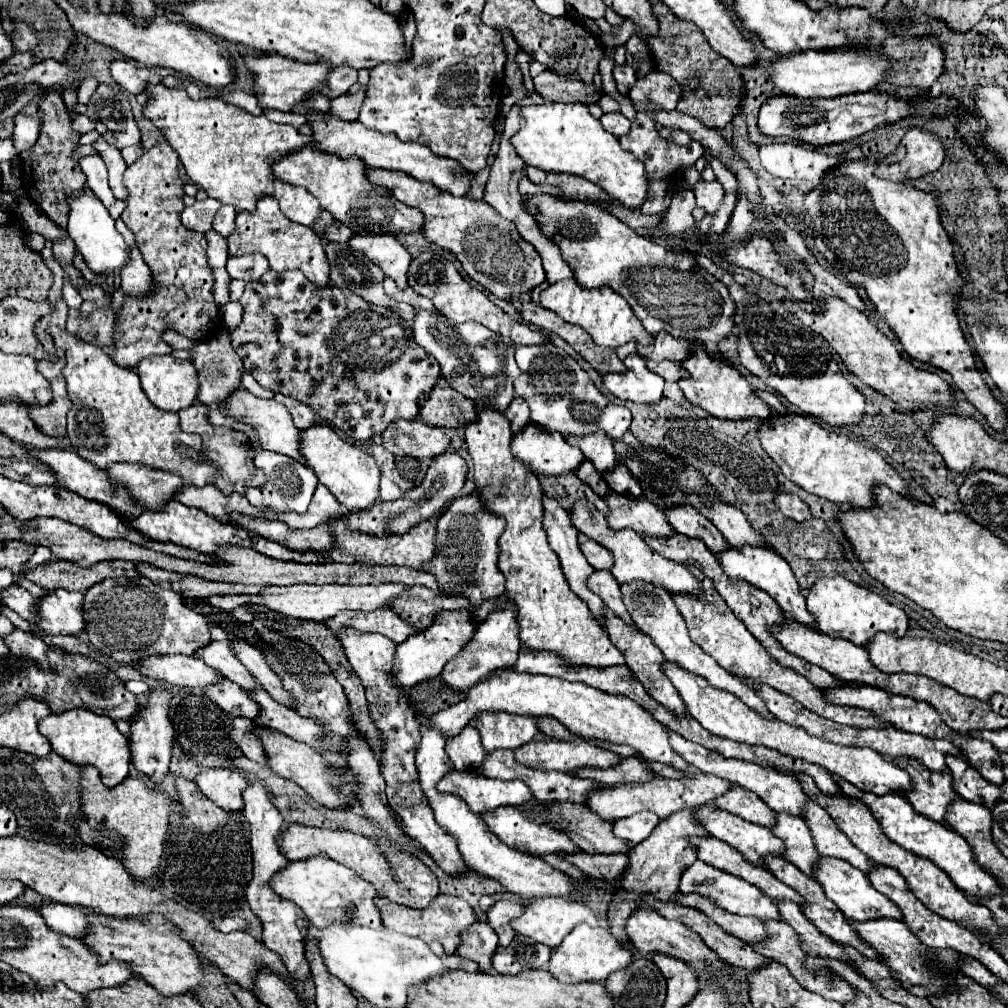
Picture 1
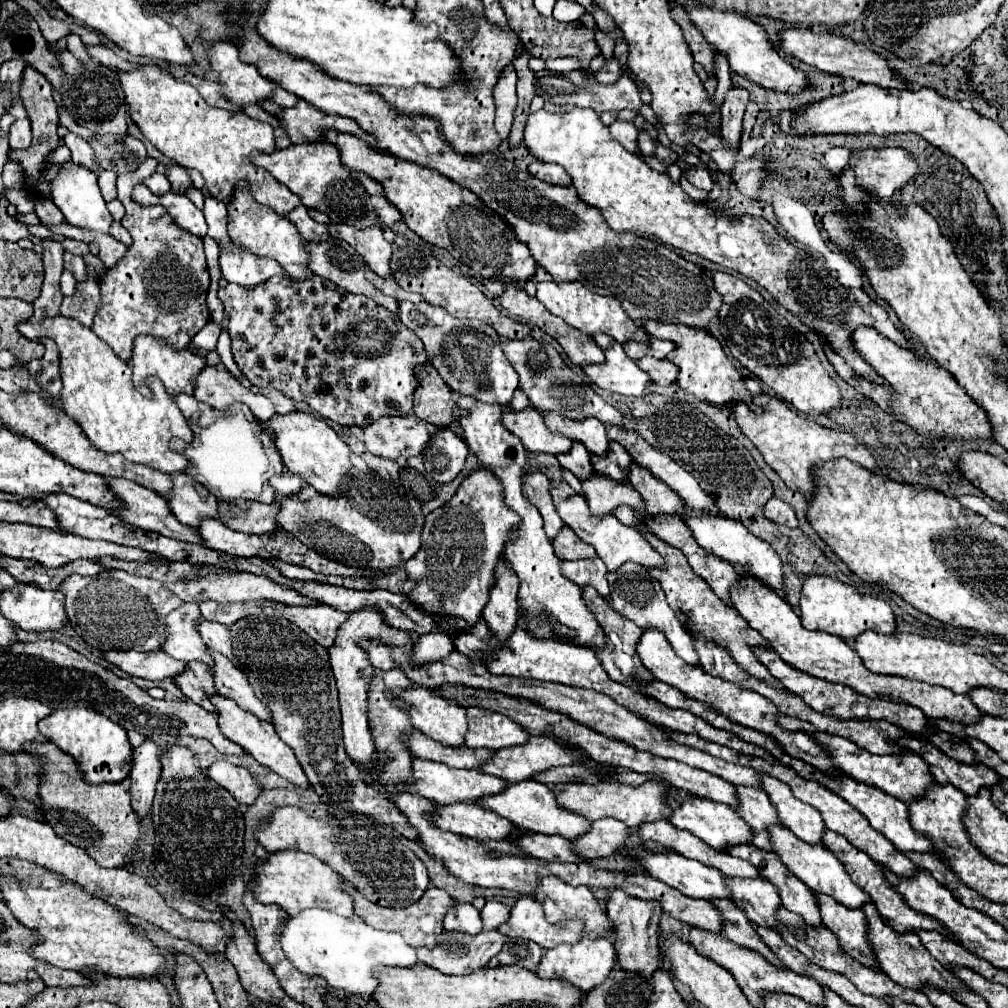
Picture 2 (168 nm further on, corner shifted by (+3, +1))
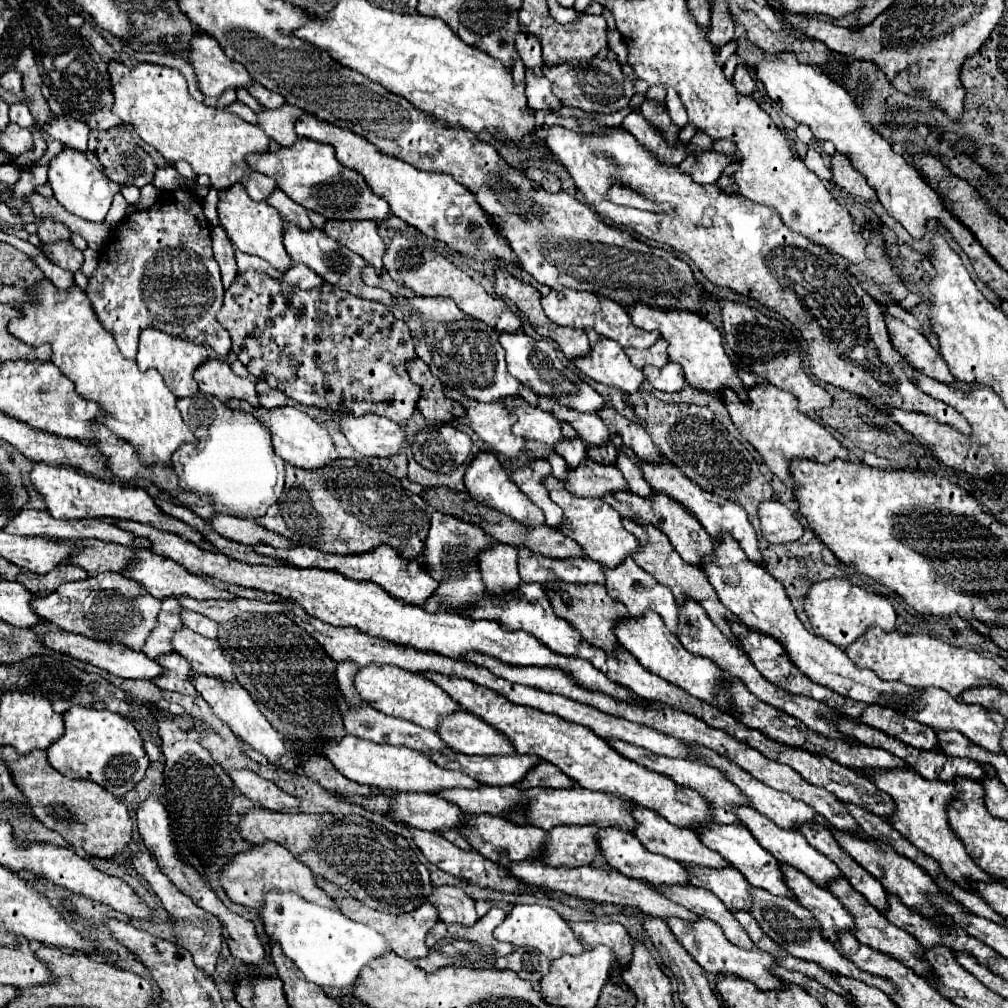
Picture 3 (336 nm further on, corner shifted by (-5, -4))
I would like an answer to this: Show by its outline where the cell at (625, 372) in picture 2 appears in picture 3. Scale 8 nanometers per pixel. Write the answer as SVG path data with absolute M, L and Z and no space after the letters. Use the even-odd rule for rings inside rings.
M602 338L592 346L592 352L584 358L574 360L576 368L590 376L592 380L620 388L622 392L634 394L644 384L644 374L640 368L632 366L624 348L614 340Z

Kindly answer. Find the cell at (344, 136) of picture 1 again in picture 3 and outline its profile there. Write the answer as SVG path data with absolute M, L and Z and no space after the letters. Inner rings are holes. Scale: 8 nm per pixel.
M284 102L276 110L264 108L262 112L258 112L258 124L280 146L292 146L298 140L298 134L294 130L294 126L306 114L308 112L304 112L302 108L296 108L288 102Z

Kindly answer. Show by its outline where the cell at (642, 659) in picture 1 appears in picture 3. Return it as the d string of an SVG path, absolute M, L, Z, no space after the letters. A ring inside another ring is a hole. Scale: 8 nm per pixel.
M564 584L564 588L568 588L568 594L572 596L572 608L568 608L566 604L560 604L560 600L556 600L556 596L552 596L552 592L548 592L556 616L560 616L568 624L572 624L584 636L584 640L590 642L592 646L596 646L608 654L616 652L620 648L620 642L614 634L614 628L630 616L626 606L612 600L606 592L606 588L600 584Z

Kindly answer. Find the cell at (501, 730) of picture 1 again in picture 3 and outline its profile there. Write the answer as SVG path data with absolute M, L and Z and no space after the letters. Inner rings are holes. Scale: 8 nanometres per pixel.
M458 712L456 716L448 716L448 720L440 724L438 734L450 748L458 750L460 754L502 756L516 752L500 730L474 716L472 712Z

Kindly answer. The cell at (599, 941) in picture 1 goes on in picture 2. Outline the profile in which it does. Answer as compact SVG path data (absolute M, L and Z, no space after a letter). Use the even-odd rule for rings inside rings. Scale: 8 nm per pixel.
M584 935L574 945L560 945L560 947L548 949L544 953L544 959L540 961L536 973L542 979L562 979L562 981L568 981L568 983L572 983L574 987L578 987L586 995L588 991L592 991L592 987L598 987L600 983L604 983L604 979L612 971L614 963L616 963L616 951L614 951L614 945L608 939L604 939L604 937L590 939L590 937Z

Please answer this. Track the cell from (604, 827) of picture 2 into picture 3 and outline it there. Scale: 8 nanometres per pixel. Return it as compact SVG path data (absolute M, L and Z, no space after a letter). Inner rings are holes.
M560 826L548 832L552 840L552 852L544 856L544 864L576 868L584 864L592 864L596 854L600 854L598 846L598 826Z

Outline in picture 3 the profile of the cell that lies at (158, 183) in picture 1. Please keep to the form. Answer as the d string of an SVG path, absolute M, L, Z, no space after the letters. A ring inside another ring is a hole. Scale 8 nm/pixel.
M188 190L164 192L148 210L140 210L130 218L124 218L114 228L114 236L110 240L112 242L100 250L100 264L90 276L86 294L100 324L114 336L124 358L136 358L138 334L146 328L158 328L188 342L208 344L218 356L226 356L230 352L230 336L216 320L216 312L222 308L224 298L220 268L212 256L210 226L202 214L202 200L196 194Z

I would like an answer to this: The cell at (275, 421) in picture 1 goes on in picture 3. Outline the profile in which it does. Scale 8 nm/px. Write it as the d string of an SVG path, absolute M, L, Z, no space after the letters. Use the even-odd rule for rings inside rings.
M208 360L208 364L196 370L194 378L202 392L216 396L220 402L228 402L236 398L236 400L246 400L252 406L260 406L256 394L256 382L252 378L234 376L228 362Z

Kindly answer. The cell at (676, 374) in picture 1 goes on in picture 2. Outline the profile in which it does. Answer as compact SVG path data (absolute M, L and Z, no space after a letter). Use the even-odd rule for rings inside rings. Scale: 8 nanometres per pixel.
M642 357L638 361L638 367L650 375L650 379L656 385L670 385L676 381L678 367L670 363L668 359L652 359L652 357Z

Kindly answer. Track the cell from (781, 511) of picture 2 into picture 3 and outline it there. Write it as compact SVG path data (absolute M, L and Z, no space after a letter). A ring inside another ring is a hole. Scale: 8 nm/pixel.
M768 500L760 504L760 530L770 542L792 542L804 534L804 526L794 510L778 500Z

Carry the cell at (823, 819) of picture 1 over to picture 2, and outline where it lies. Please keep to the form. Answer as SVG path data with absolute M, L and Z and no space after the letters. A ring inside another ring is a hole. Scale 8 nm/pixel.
M762 773L760 779L764 779L764 793L768 793L768 797L772 799L772 805L776 807L782 825L806 843L822 843L824 821L820 811L796 799L790 787L780 783L778 779Z

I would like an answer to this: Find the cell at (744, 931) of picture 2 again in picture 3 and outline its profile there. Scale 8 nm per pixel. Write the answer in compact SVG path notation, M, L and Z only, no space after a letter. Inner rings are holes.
M692 886L692 888L660 888L660 892L664 892L664 896L668 896L670 900L676 900L684 908L698 912L700 916L716 922L724 930L724 936L732 944L736 944L744 950L756 950L756 944L752 944L752 940L748 938L744 928L740 928L740 924L734 920L732 912L712 892L708 892L704 888L696 888L696 886Z

